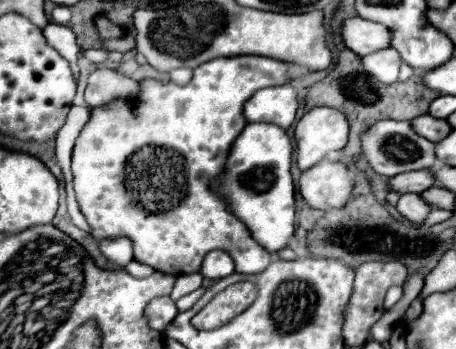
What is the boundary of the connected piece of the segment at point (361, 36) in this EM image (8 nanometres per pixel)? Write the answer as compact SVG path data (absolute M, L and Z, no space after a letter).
M348 18L342 22L342 40L346 46L358 56L366 56L374 50L390 46L390 32L382 24L364 20L364 18Z

